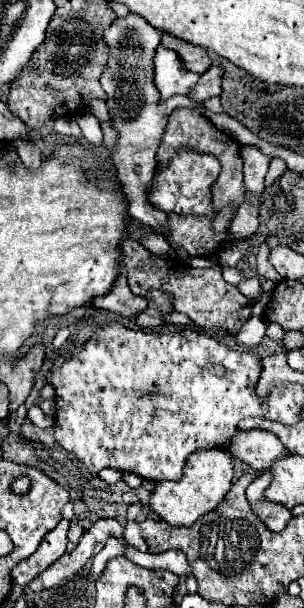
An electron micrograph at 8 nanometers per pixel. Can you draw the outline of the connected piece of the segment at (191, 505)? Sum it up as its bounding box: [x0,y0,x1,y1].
[150,448,232,526]

